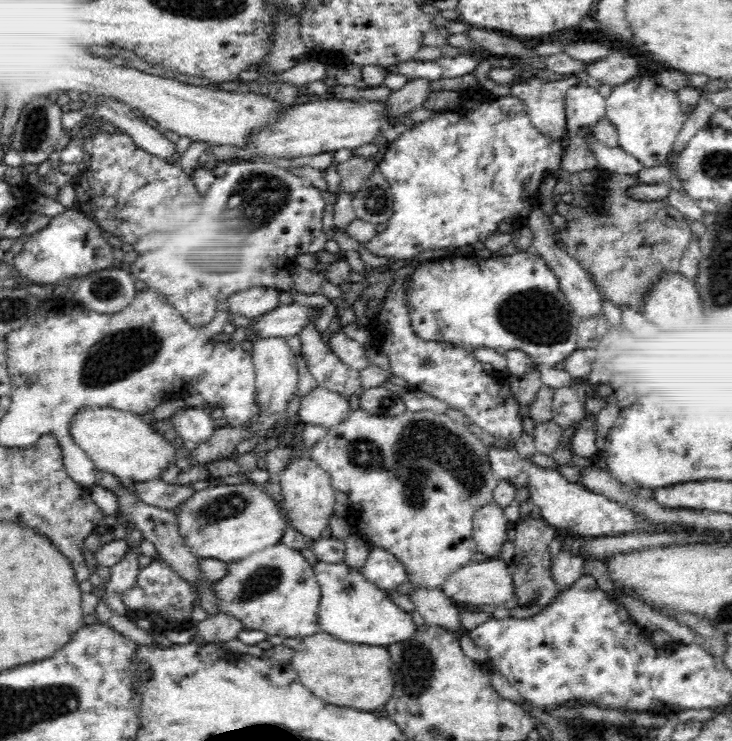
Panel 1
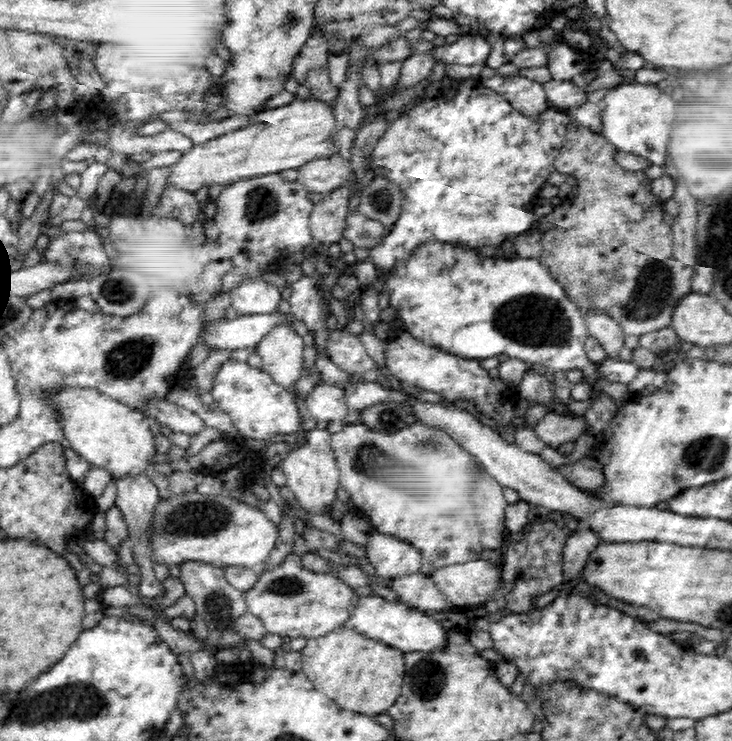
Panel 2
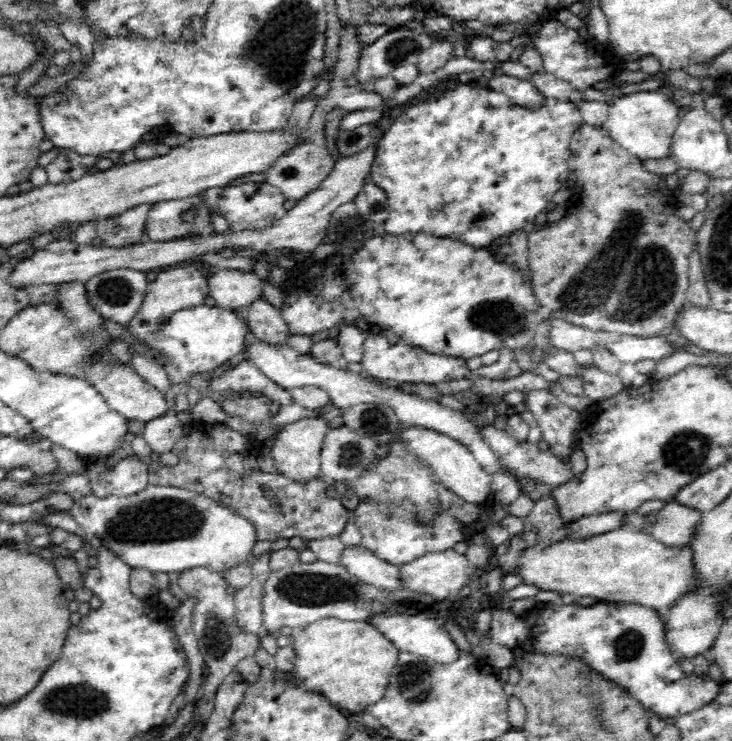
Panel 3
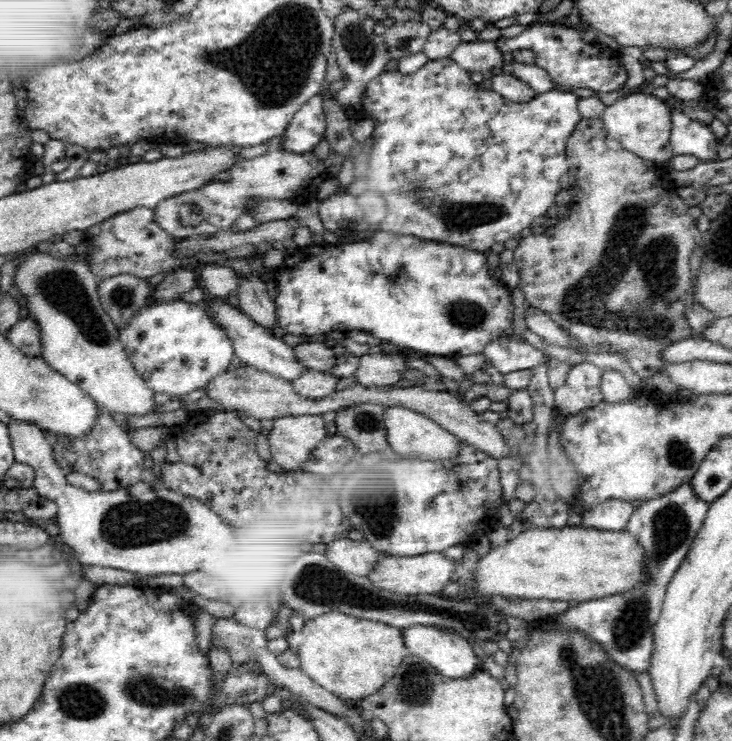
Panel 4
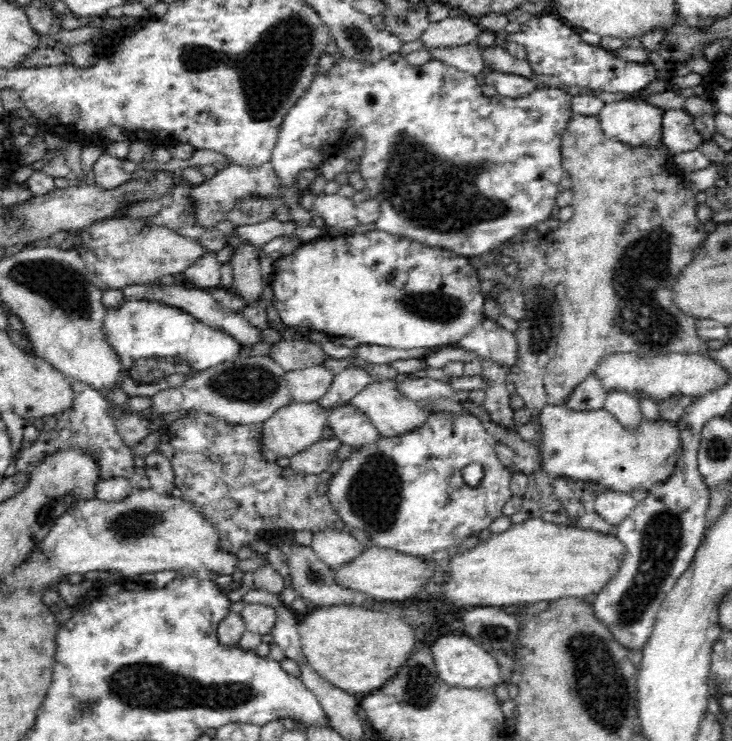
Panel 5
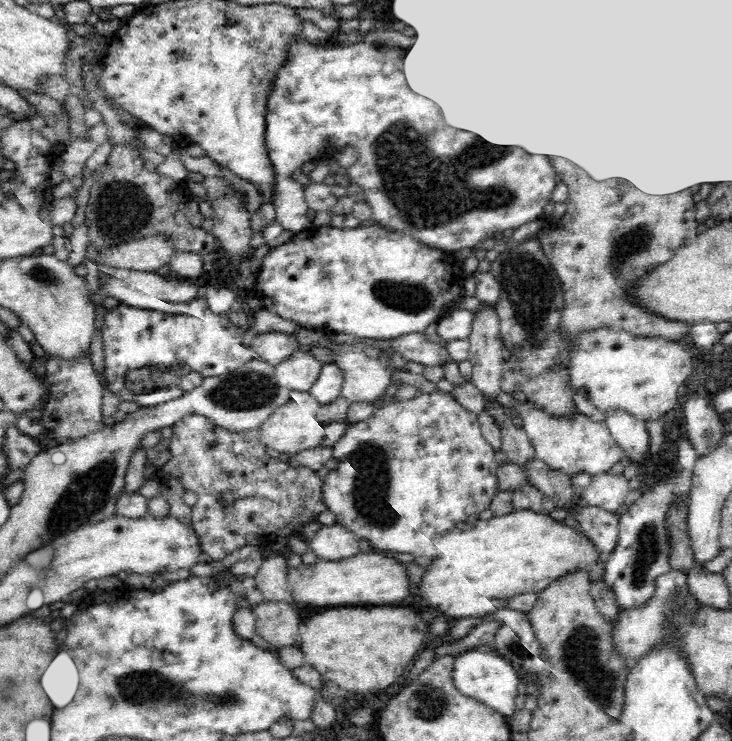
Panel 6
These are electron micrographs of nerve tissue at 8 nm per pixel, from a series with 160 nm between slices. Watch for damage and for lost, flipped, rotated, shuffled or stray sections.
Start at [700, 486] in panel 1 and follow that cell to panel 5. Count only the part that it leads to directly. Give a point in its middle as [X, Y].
[722, 453]

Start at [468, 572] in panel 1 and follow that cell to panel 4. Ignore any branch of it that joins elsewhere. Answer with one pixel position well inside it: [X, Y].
[429, 574]

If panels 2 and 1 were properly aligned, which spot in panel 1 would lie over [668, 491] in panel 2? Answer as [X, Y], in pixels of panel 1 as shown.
[659, 488]

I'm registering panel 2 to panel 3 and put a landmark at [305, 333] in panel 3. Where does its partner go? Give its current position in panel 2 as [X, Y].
[314, 336]

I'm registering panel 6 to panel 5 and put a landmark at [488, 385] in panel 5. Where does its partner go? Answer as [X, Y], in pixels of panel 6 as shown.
[481, 379]

